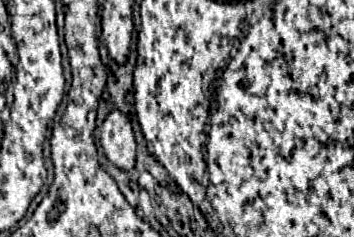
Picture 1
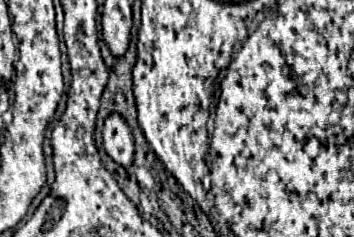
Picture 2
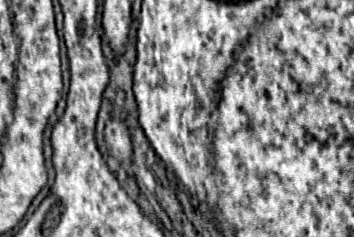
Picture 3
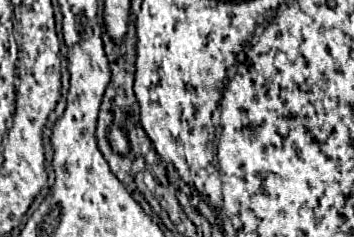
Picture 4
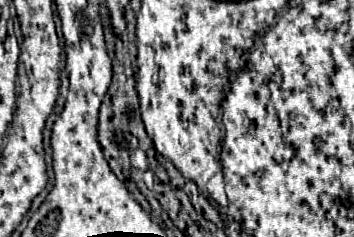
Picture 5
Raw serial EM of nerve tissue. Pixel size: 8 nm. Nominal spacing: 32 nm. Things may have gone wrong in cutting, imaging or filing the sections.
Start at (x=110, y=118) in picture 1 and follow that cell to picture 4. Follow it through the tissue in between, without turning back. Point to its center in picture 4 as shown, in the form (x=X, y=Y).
(x=120, y=141)

